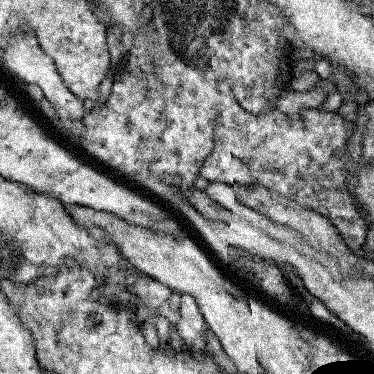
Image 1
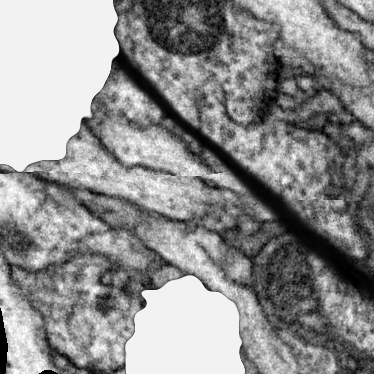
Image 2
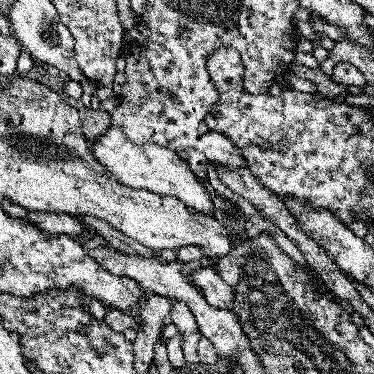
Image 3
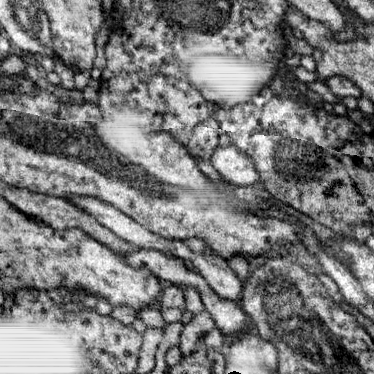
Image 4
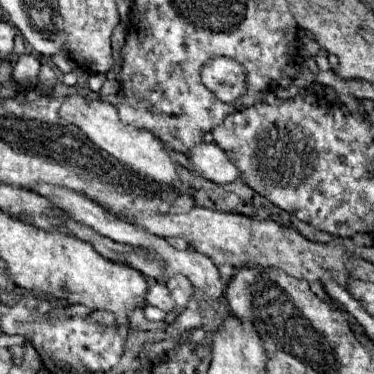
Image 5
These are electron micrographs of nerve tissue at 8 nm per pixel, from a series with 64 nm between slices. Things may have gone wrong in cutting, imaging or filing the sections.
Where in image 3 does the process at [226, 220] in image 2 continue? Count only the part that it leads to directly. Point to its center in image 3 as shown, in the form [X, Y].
[186, 254]

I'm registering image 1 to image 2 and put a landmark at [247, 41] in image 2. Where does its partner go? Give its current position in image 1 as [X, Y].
[259, 25]

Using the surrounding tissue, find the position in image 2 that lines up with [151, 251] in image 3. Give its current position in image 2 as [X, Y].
[171, 222]

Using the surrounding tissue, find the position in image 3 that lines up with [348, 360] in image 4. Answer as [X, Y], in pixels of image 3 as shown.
[327, 345]

